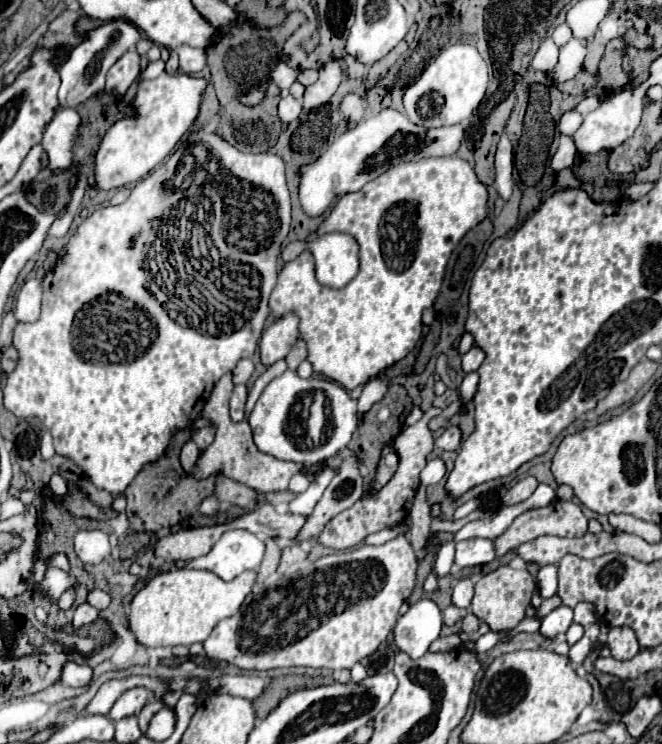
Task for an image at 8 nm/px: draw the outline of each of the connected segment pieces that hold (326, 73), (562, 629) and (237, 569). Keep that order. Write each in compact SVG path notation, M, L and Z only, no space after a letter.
M337 58L329 60L321 70L319 70L319 80L305 90L303 96L303 106L305 110L319 108L323 106L339 88L343 78L343 68Z
M559 606L543 618L539 632L545 638L555 638L559 634L565 634L567 628L571 626L571 622L573 622L573 610L569 606Z
M227 530L209 554L191 560L191 568L211 570L223 580L233 580L245 570L255 570L263 560L265 544L251 532Z

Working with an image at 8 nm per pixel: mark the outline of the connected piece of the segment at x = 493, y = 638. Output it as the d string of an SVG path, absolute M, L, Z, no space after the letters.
M487 632L485 636L481 636L475 644L477 644L477 652L487 652L489 648L493 648L501 638L505 636L505 632Z

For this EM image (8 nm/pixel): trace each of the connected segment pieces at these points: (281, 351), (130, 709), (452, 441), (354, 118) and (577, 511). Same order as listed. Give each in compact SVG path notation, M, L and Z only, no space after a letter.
M287 314L281 320L275 320L265 332L259 342L259 352L261 352L261 364L271 366L273 362L285 358L291 350L291 346L297 340L297 316Z
M131 688L127 690L125 694L119 696L119 700L113 704L111 712L109 712L109 718L111 720L121 720L125 716L135 716L139 714L139 710L147 704L151 692L147 692L147 688Z
M459 426L445 428L445 432L435 440L435 444L441 450L457 450L461 446L461 428Z
M347 94L343 100L341 100L341 106L339 106L339 112L345 116L345 120L353 126L361 120L363 116L363 98L359 94Z
M555 500L545 508L523 512L515 518L501 538L525 538L533 540L541 534L559 534L567 538L583 536L587 532L587 518L575 502Z

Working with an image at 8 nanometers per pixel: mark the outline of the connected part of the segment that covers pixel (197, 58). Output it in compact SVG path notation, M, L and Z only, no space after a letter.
M187 44L177 48L179 70L185 74L197 74L206 65L206 52L203 48L191 48Z

